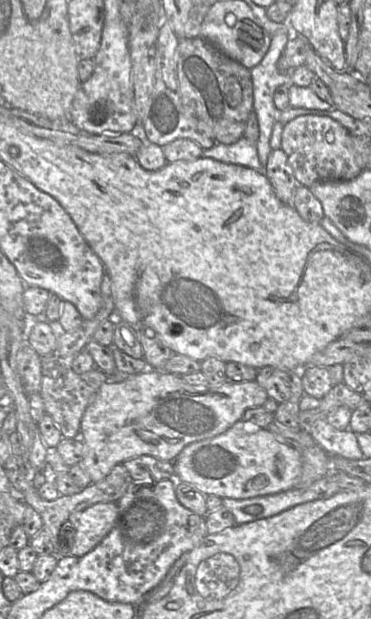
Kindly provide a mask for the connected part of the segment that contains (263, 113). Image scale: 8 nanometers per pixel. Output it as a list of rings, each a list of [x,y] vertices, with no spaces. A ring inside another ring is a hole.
[[[283,32],[272,35],[265,56],[257,66],[250,69],[254,112],[259,126],[259,138],[256,146],[262,168],[266,168],[269,154],[272,151],[270,147],[271,134],[277,115],[281,112],[274,105],[274,93],[278,87],[292,84],[291,73],[280,72],[276,66],[292,34]]]

